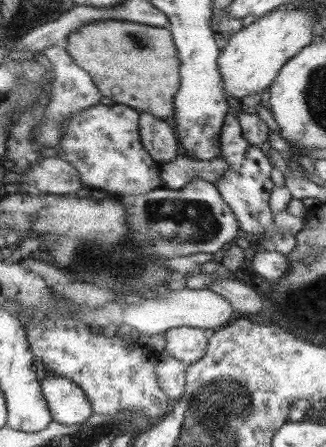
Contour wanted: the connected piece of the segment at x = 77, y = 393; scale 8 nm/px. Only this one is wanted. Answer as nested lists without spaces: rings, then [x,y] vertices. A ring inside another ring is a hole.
[[[45,376],[39,381],[51,420],[74,426],[84,422],[93,412],[81,388],[61,376]]]

